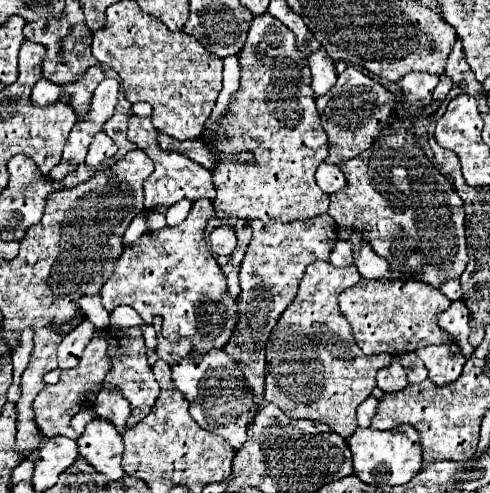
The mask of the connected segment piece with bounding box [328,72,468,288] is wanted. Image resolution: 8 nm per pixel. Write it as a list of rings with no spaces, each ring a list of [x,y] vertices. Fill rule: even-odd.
[[[408,74],[402,80],[398,80],[400,90],[400,108],[404,110],[398,114],[392,114],[388,118],[388,126],[380,132],[376,142],[356,156],[354,160],[348,160],[340,166],[340,170],[346,176],[346,186],[334,194],[330,194],[330,210],[328,214],[334,218],[334,222],[342,228],[362,228],[370,234],[372,250],[386,258],[392,268],[404,270],[404,272],[420,272],[420,280],[428,282],[430,286],[442,286],[446,280],[460,278],[468,264],[466,254],[466,238],[464,238],[464,202],[456,194],[452,182],[440,174],[440,170],[428,160],[424,150],[416,144],[414,134],[414,120],[420,116],[420,110],[424,110],[430,104],[432,90],[438,84],[438,76],[432,74]]]

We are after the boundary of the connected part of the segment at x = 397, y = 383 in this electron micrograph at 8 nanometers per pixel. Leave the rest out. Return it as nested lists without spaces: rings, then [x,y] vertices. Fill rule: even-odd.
[[[394,358],[392,366],[380,370],[376,380],[378,380],[378,388],[382,388],[384,392],[390,392],[390,394],[392,392],[400,392],[400,390],[404,390],[404,386],[408,386],[406,372],[404,372],[404,368],[402,368],[398,358]]]

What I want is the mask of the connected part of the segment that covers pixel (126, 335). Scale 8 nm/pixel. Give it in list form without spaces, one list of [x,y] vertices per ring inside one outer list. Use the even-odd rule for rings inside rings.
[[[136,326],[136,328],[122,328],[122,330],[116,330],[116,328],[104,328],[104,338],[108,340],[108,358],[112,362],[112,368],[104,380],[104,388],[118,388],[122,392],[122,396],[130,402],[130,408],[132,408],[132,416],[128,418],[128,428],[136,426],[144,416],[148,416],[150,408],[154,406],[156,398],[158,398],[158,382],[152,374],[152,368],[148,364],[148,358],[146,358],[146,346],[144,346],[144,336],[142,336],[142,330]]]

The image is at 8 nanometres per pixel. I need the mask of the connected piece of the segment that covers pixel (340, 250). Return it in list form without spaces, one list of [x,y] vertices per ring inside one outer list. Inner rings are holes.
[[[336,242],[330,254],[330,264],[342,268],[354,264],[354,244],[352,242]]]

